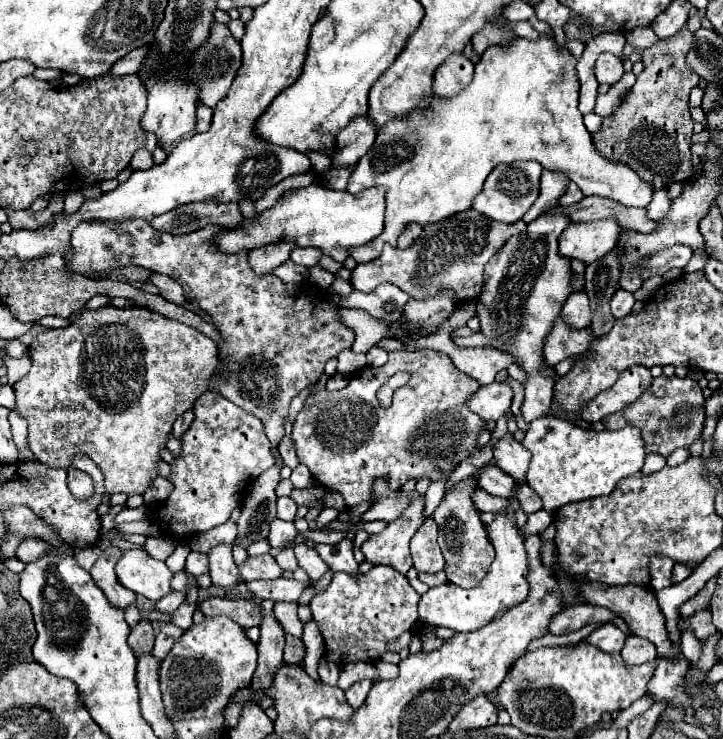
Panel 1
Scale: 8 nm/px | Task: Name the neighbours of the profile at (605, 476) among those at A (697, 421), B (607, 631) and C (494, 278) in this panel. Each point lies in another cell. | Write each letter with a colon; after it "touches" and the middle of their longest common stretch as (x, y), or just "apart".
A: touches (634, 427)
B: apart
C: touches (538, 417)

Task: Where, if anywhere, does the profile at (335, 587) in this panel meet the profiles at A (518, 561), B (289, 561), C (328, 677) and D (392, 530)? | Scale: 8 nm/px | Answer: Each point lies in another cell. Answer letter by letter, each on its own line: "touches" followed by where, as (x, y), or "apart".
A: touches (417, 608)
B: apart
C: touches (331, 662)
D: touches (391, 567)

